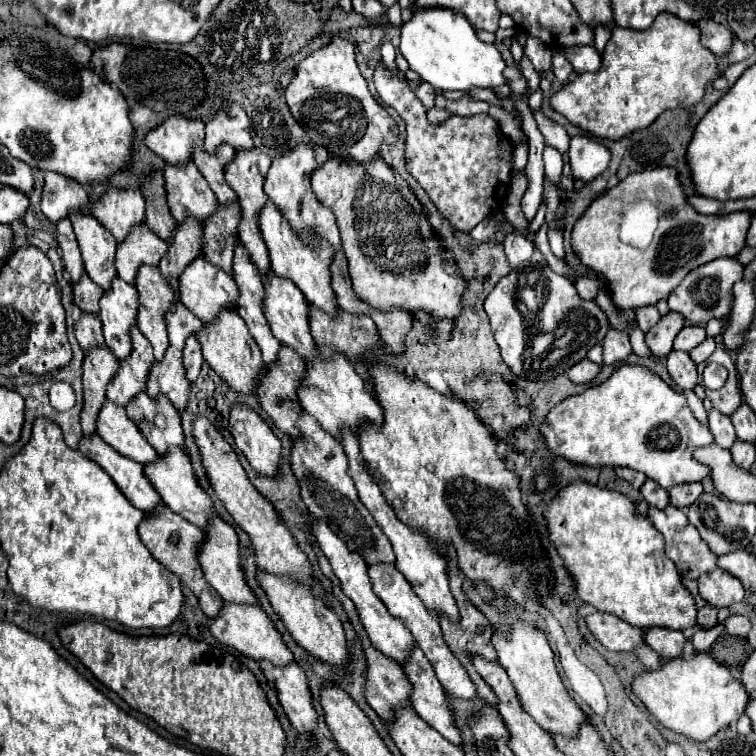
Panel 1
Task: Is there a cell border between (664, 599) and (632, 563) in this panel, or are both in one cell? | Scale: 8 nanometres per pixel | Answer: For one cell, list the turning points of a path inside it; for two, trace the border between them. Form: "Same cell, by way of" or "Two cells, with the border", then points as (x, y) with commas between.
Same cell, by way of (651, 567)

